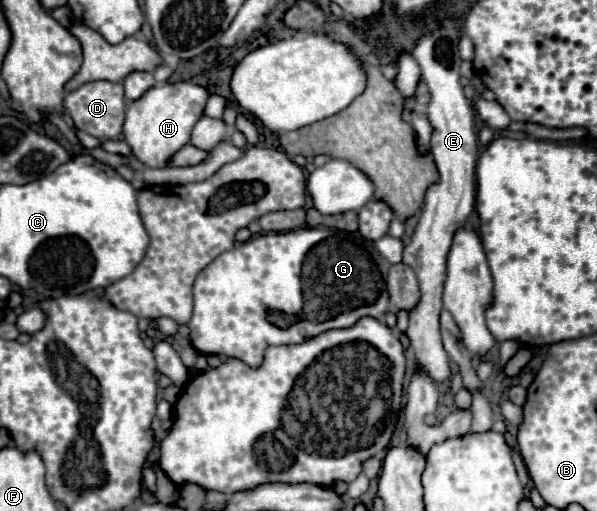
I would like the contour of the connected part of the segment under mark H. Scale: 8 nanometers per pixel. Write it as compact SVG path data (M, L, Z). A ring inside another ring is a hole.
M165 82L149 88L141 98L129 100L125 106L123 134L133 156L151 168L163 168L167 160L185 144L189 144L193 124L203 116L207 90L189 82Z

